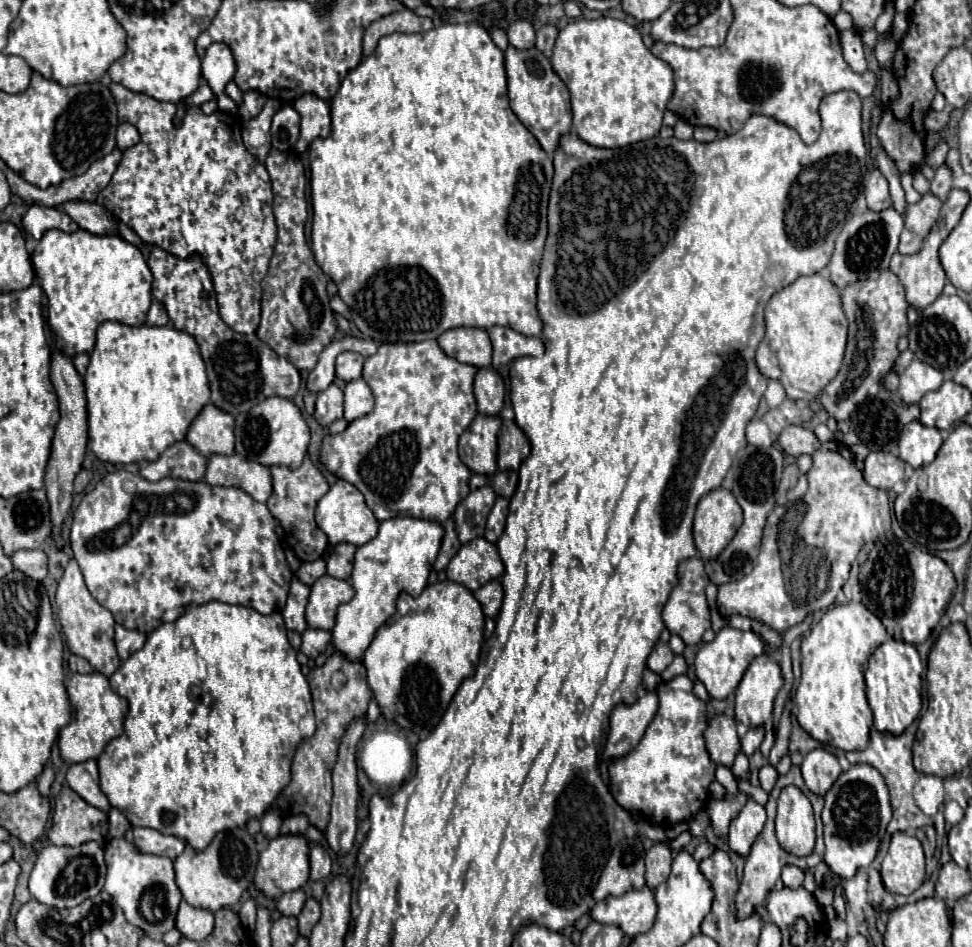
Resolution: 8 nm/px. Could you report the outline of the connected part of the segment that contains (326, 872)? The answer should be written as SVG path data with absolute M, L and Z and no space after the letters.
M321 845L311 847L309 863L311 863L311 879L313 881L319 881L319 879L325 879L331 875L331 857Z

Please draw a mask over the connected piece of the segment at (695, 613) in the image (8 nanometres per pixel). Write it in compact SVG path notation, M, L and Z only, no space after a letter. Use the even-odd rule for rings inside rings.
M693 557L685 563L681 563L681 569L679 569L679 585L671 591L669 595L669 601L665 603L663 607L663 621L665 621L665 627L671 631L671 633L677 633L685 645L697 645L703 637L703 633L711 627L711 621L709 621L709 607L707 607L707 599L705 599L705 587L709 583L709 577L703 569L703 561Z

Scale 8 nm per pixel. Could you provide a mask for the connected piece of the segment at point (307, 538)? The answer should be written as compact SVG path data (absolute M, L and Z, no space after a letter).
M305 459L297 469L279 467L279 465L271 467L271 479L273 479L273 495L267 501L267 509L271 511L275 521L283 527L289 547L303 563L319 559L327 547L327 537L325 533L321 533L321 529L317 529L313 513L315 513L317 501L329 491L329 485L323 473L309 459Z

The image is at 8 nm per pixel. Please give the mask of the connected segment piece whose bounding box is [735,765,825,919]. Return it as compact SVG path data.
M793 765L791 771L789 771L785 777L779 777L775 789L771 791L771 795L769 795L769 803L765 805L765 809L767 809L767 823L765 823L765 829L763 829L763 833L759 835L759 839L753 843L749 857L745 859L745 873L743 873L741 887L739 887L737 899L735 899L735 917L737 917L737 919L747 919L747 917L751 917L751 915L763 905L763 901L765 901L767 895L769 895L769 889L773 889L775 883L777 883L777 879L781 877L781 869L783 869L783 865L787 865L789 861L801 861L801 867L803 867L803 871L805 871L805 869L811 869L811 867L819 865L819 861L823 861L825 845L823 845L823 837L821 837L821 827L819 827L819 841L817 841L817 845L815 845L815 851L813 851L807 859L799 859L799 857L793 857L793 855L781 851L781 847L779 847L779 843L777 843L777 839L775 839L775 827L773 827L773 821L775 821L777 795L779 795L779 791L781 791L785 785L797 785L797 787L809 797L811 805L815 807L815 819L817 819L817 823L821 821L821 819L819 819L819 813L821 813L821 809L823 809L823 797L809 793L809 789L807 789L805 783L803 783L803 777L801 777L799 767Z

